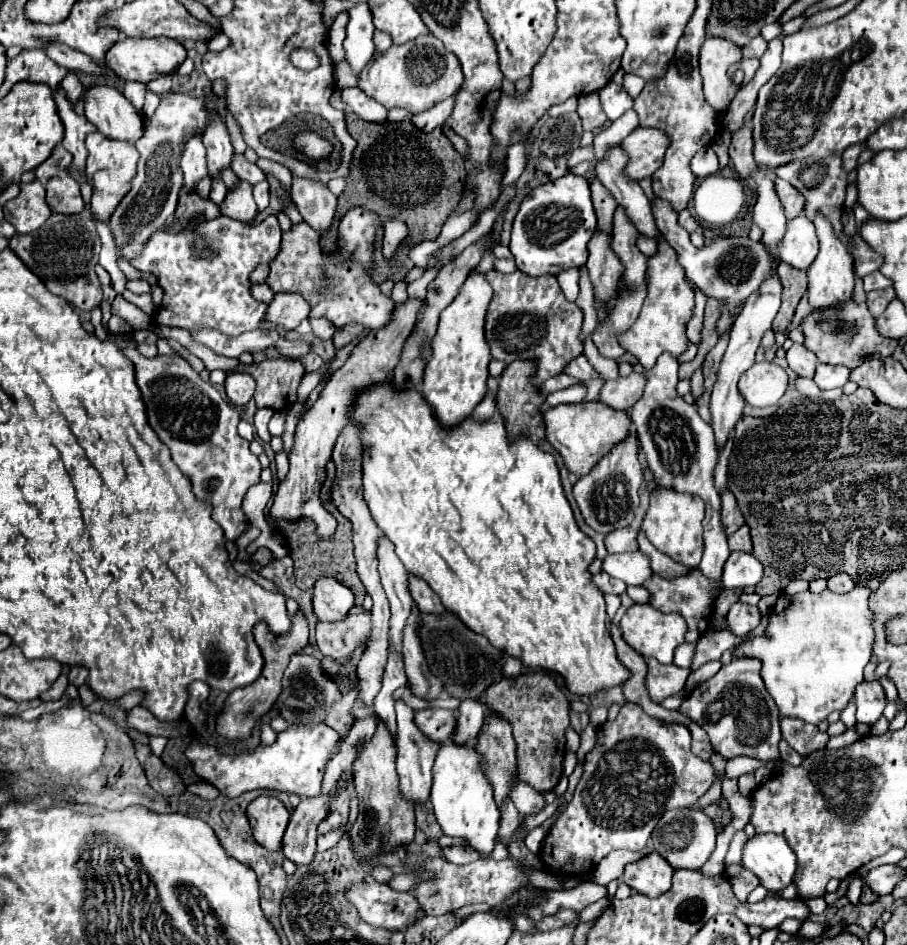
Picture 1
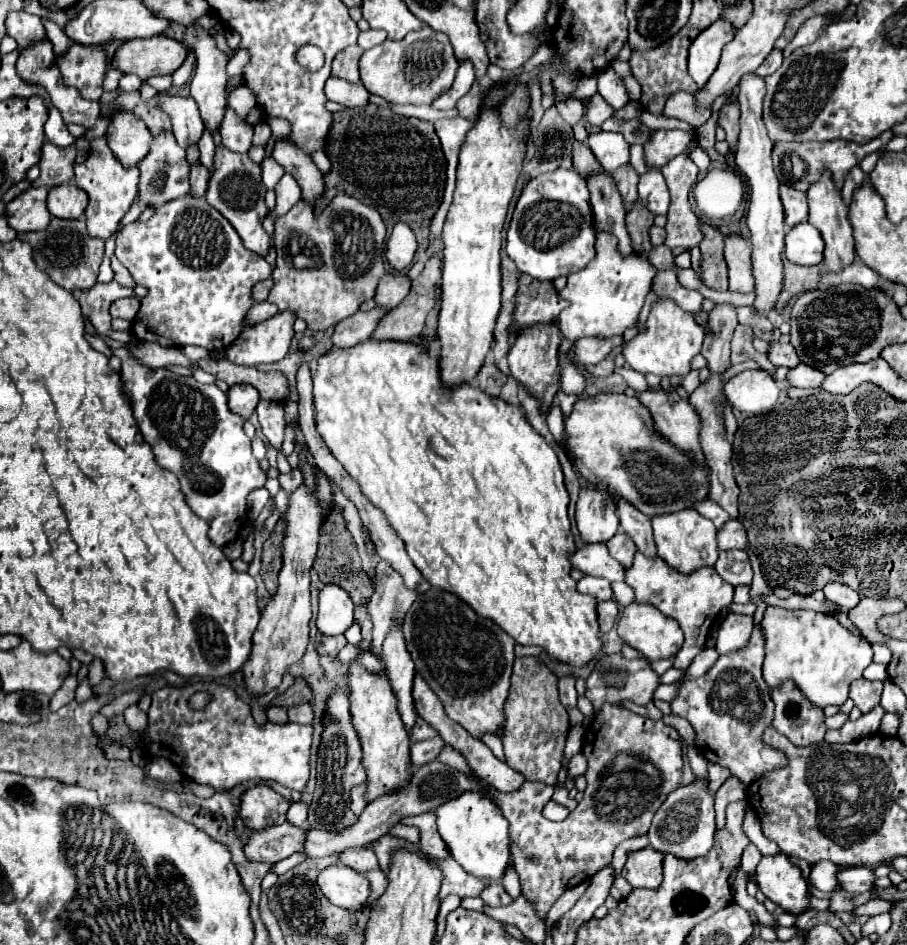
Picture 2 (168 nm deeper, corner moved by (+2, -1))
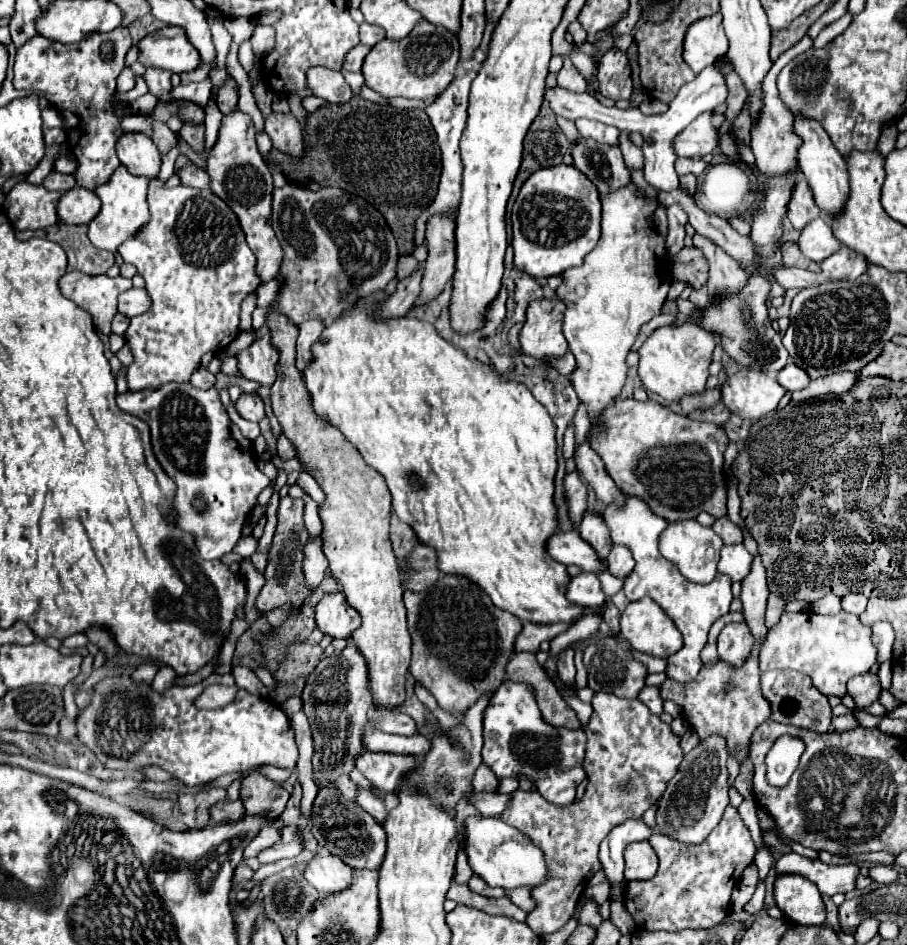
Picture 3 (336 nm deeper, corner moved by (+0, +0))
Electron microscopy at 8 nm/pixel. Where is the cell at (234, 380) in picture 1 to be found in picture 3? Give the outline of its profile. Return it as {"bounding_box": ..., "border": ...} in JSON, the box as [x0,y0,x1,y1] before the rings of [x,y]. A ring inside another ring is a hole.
{"bounding_box":[236,393,266,423],"border":[[[242,393],[242,397],[236,401],[236,411],[242,419],[246,421],[254,421],[254,423],[260,423],[266,413],[264,413],[264,403],[262,399],[256,395],[256,393]]]}

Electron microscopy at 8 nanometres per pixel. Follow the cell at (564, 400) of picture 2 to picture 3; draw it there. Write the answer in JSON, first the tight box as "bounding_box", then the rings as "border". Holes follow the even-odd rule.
{"bounding_box":[563,422,575,461],"border":[[[571,422],[564,433],[563,439],[563,457],[568,461],[569,458],[573,457],[574,454],[574,445],[575,445],[575,438],[574,438],[574,424]]]}

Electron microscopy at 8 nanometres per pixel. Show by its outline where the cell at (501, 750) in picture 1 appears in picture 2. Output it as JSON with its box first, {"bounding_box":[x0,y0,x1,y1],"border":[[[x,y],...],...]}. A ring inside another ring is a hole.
{"bounding_box":[404,588,516,738],"border":[[[430,588],[414,600],[404,616],[404,636],[416,664],[416,672],[424,676],[428,686],[442,700],[446,714],[458,722],[472,738],[498,734],[506,722],[504,702],[508,698],[516,642],[512,642],[512,638],[508,638],[508,634],[504,634],[494,622],[484,622],[484,618],[476,616],[474,610],[468,610],[468,606],[464,606],[464,602],[460,602],[454,594],[448,594],[440,588]]]}

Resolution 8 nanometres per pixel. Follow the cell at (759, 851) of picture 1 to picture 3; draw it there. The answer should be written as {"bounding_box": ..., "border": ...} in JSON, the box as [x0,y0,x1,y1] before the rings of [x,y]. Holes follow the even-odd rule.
{"bounding_box":[774,877,826,925],"border":[[[778,877],[774,897],[778,907],[796,925],[822,925],[826,921],[822,895],[804,877]]]}

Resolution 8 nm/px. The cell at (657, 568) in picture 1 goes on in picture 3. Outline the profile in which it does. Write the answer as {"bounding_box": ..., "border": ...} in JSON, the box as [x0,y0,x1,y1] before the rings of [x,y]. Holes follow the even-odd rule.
{"bounding_box":[574,439,618,503],"border":[[[584,439],[584,443],[580,443],[580,445],[574,445],[574,463],[576,463],[576,469],[582,473],[584,481],[596,491],[596,495],[602,503],[618,497],[616,483],[606,473],[602,459],[598,457],[598,453],[594,453],[588,439]]]}

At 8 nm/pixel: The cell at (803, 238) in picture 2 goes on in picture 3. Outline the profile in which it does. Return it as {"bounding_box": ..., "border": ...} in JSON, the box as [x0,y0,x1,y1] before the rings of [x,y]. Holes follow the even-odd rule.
{"bounding_box":[798,217,840,263],"border":[[[824,217],[810,221],[810,225],[806,225],[802,229],[798,245],[800,245],[800,251],[816,263],[820,263],[822,259],[830,257],[832,253],[836,253],[840,249],[840,241],[834,237],[834,233]]]}

